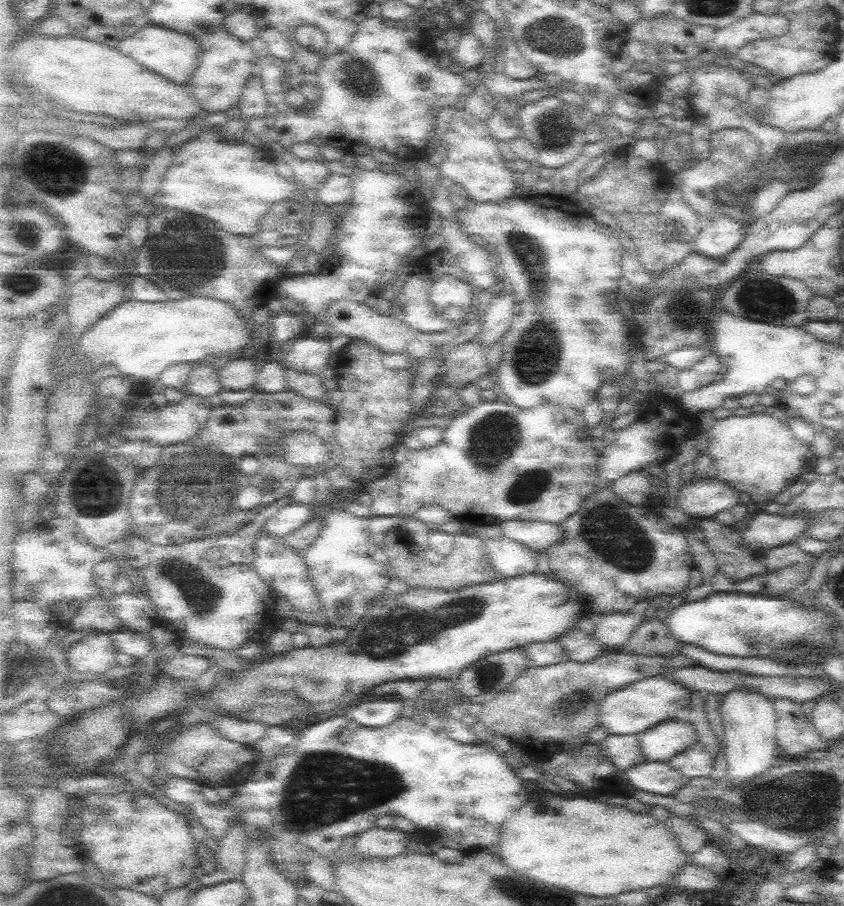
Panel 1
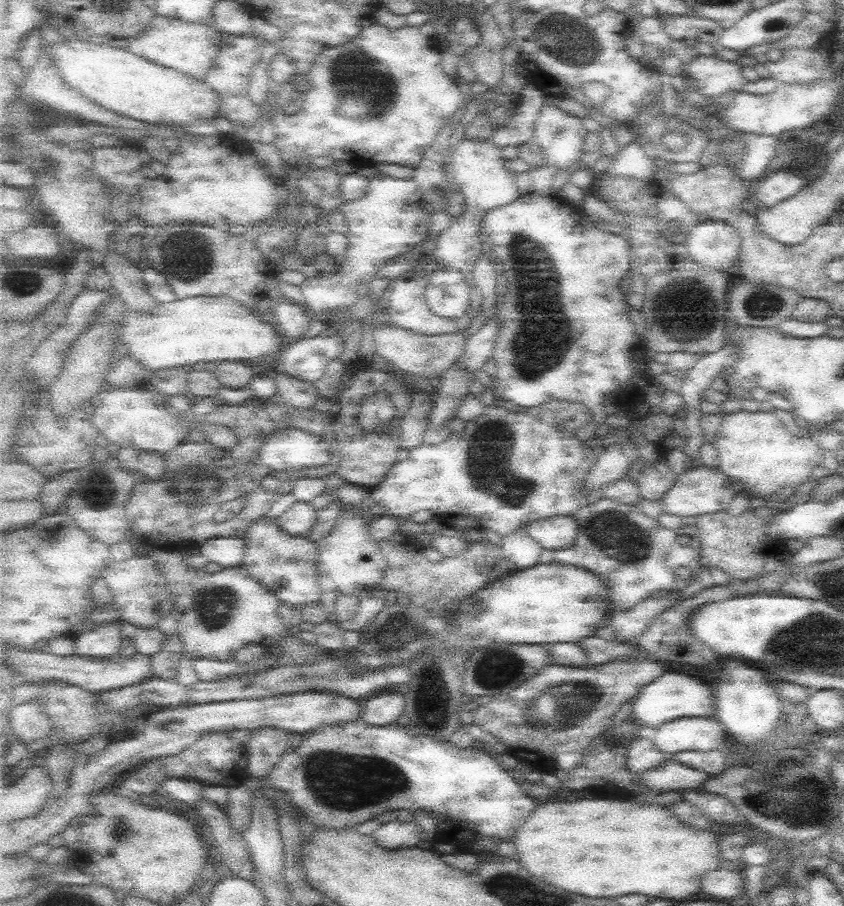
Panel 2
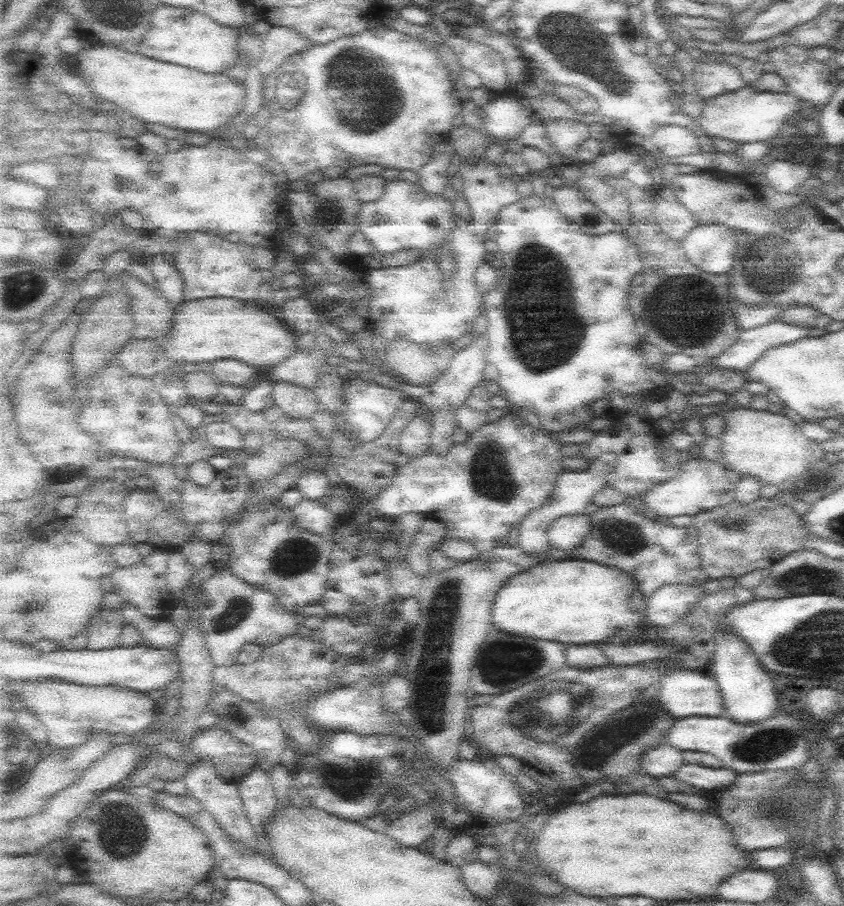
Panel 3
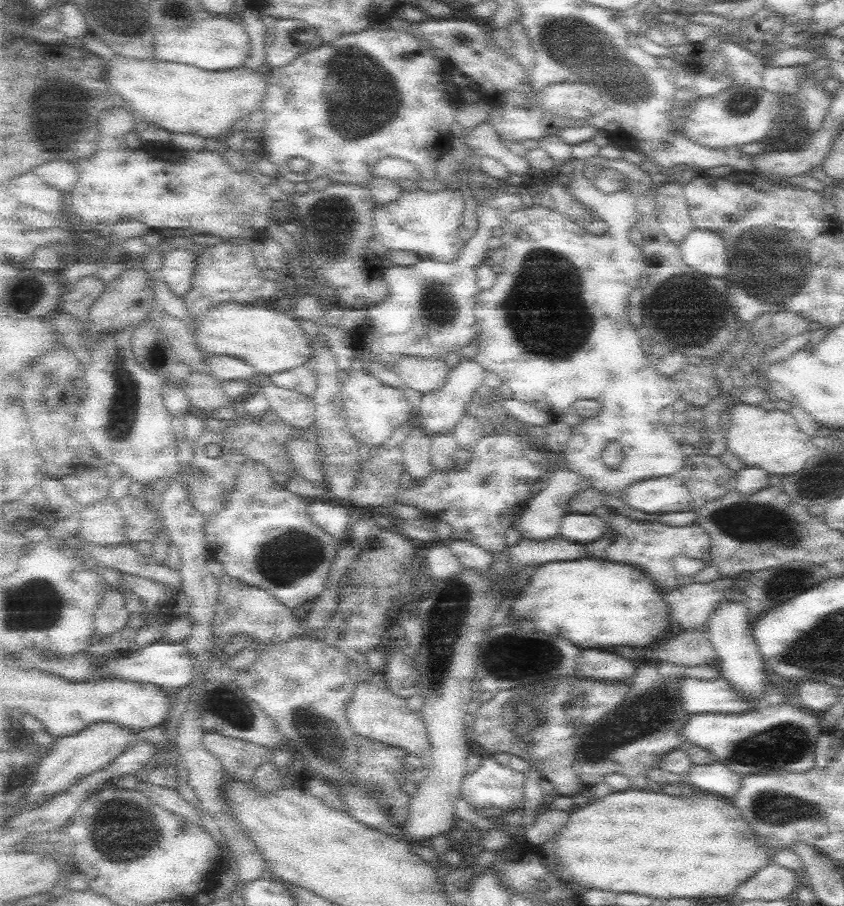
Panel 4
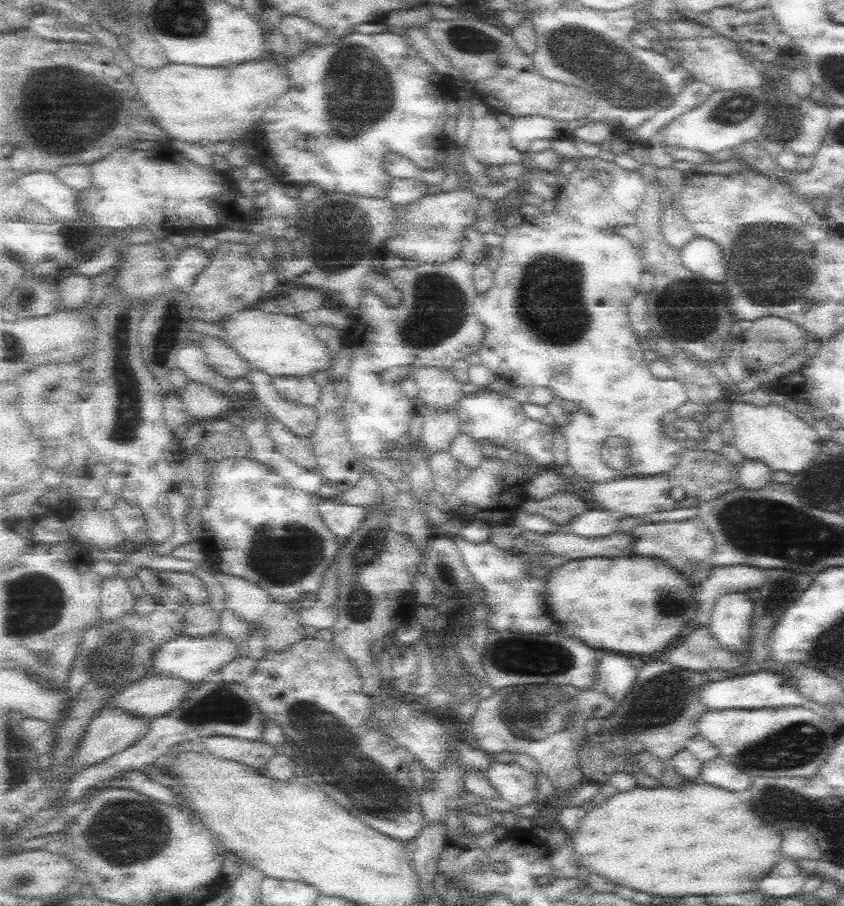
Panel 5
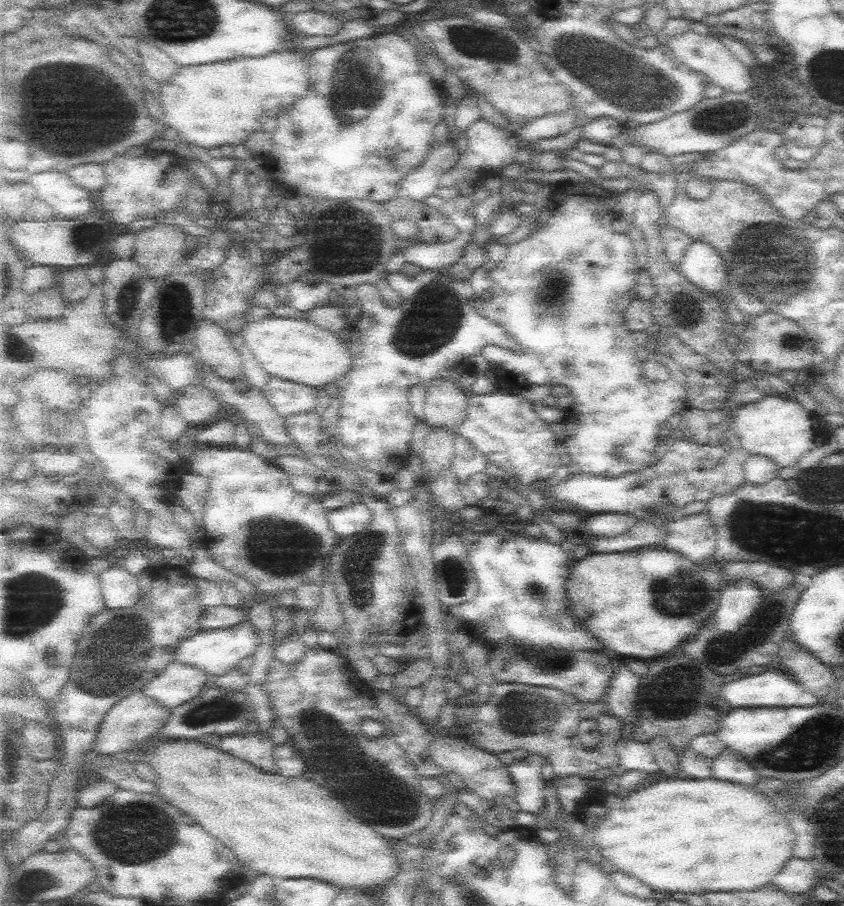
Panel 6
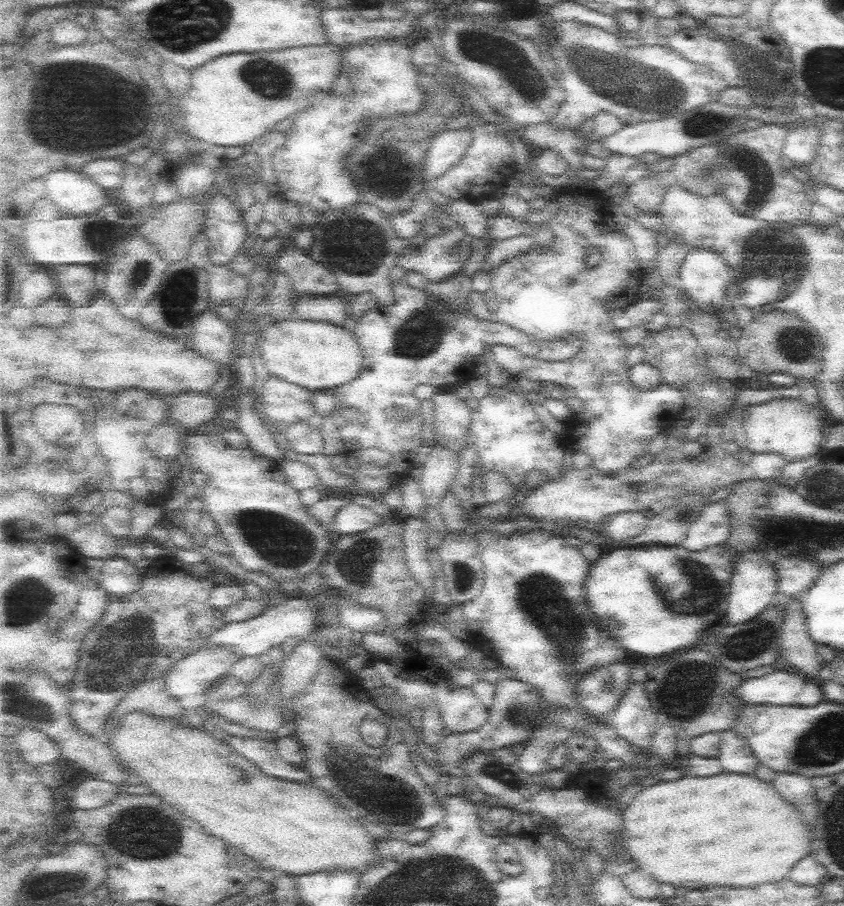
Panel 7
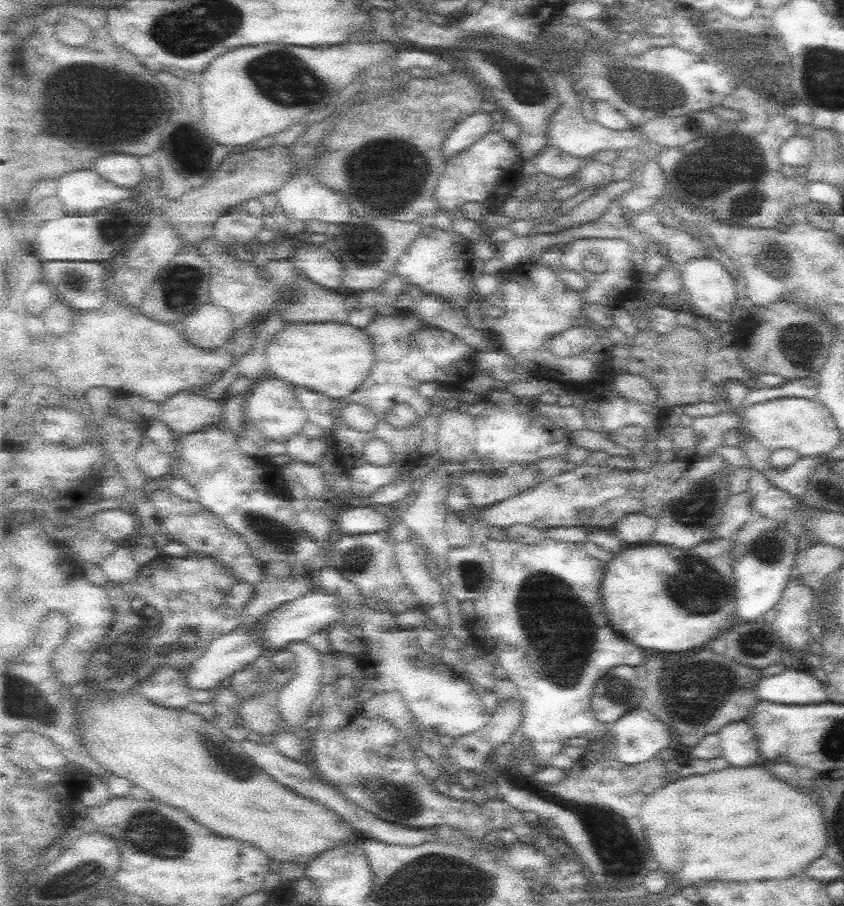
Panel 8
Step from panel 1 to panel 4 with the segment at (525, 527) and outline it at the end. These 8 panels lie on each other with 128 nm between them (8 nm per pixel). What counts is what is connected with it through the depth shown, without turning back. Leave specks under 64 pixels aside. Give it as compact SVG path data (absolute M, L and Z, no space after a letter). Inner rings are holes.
M593 512L568 513L563 516L559 536L577 544L587 545L602 538L607 530L606 521Z

